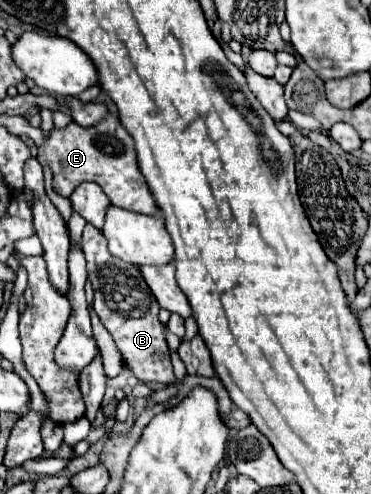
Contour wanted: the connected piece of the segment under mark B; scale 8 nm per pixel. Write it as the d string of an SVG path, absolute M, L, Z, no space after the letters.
M85 225L81 251L85 253L89 281L95 289L93 309L99 315L103 327L111 333L117 349L123 355L123 363L143 383L173 383L175 375L159 321L159 303L149 291L143 277L139 275L139 269L131 263L113 257L107 249L107 239L93 225Z

